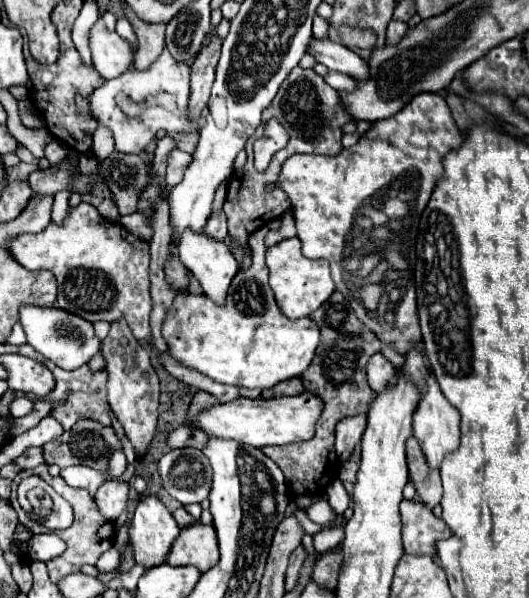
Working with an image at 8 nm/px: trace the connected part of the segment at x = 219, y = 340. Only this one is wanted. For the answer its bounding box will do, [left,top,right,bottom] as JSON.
[161,226,319,388]

